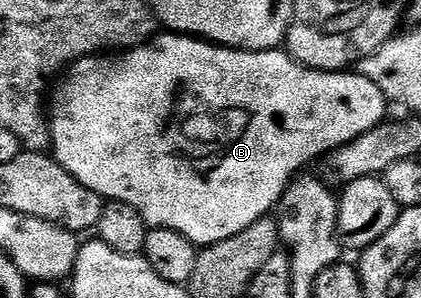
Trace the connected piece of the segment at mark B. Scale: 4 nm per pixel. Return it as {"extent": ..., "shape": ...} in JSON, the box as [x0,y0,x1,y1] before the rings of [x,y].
{"extent":[49,33,389,248],"shape":[[[159,33],[139,47],[123,49],[118,53],[87,55],[66,68],[63,77],[63,84],[54,88],[55,96],[53,91],[49,99],[49,126],[55,162],[60,163],[81,185],[102,195],[104,200],[133,205],[133,209],[137,209],[137,213],[145,217],[148,228],[164,227],[180,231],[190,243],[200,248],[213,245],[217,241],[225,241],[225,237],[233,237],[241,233],[241,229],[249,229],[253,221],[270,216],[276,210],[279,199],[291,184],[291,180],[306,168],[303,167],[306,163],[313,162],[318,155],[330,156],[338,147],[352,143],[354,139],[369,133],[388,118],[389,100],[383,96],[377,85],[373,85],[373,81],[369,81],[369,77],[347,69],[312,71],[283,49],[241,51],[237,47],[221,47],[218,43],[208,43],[206,39],[194,35]]]}

